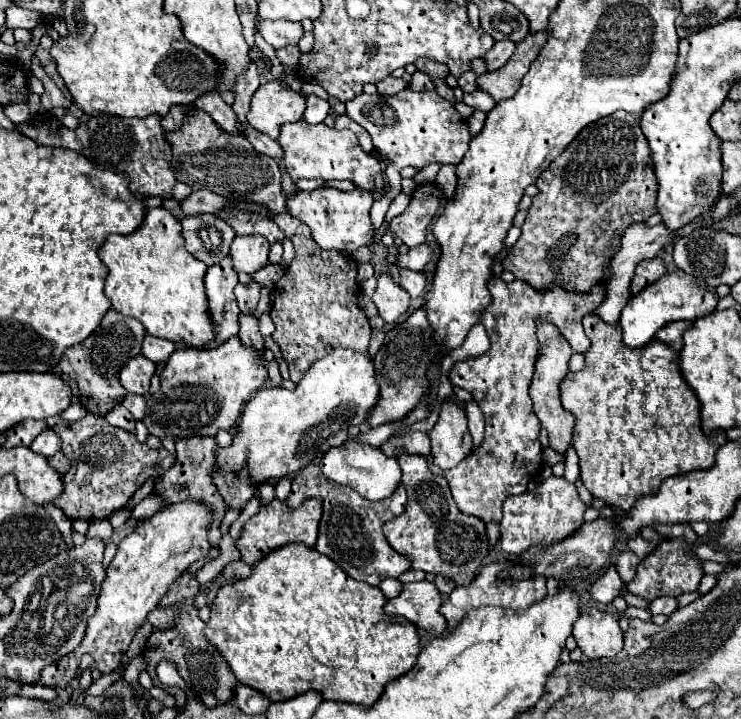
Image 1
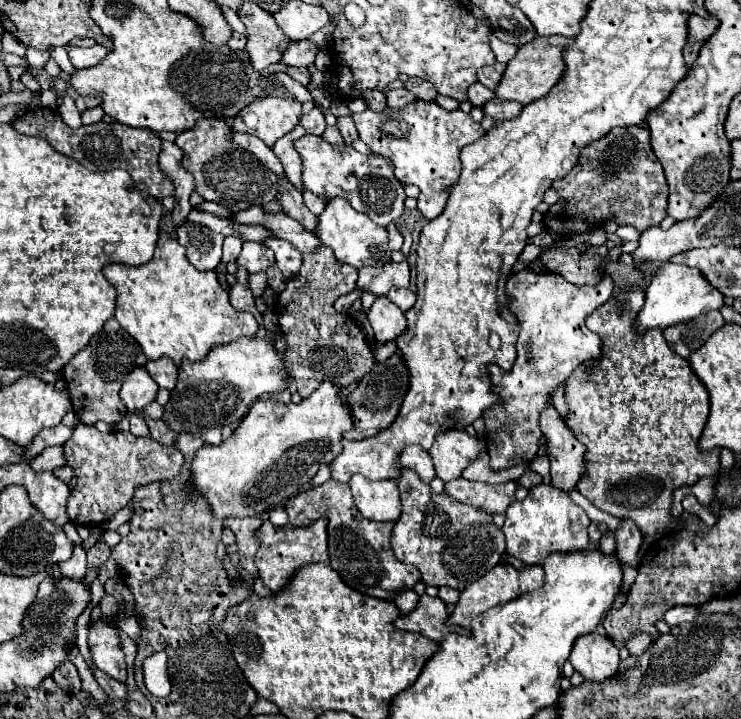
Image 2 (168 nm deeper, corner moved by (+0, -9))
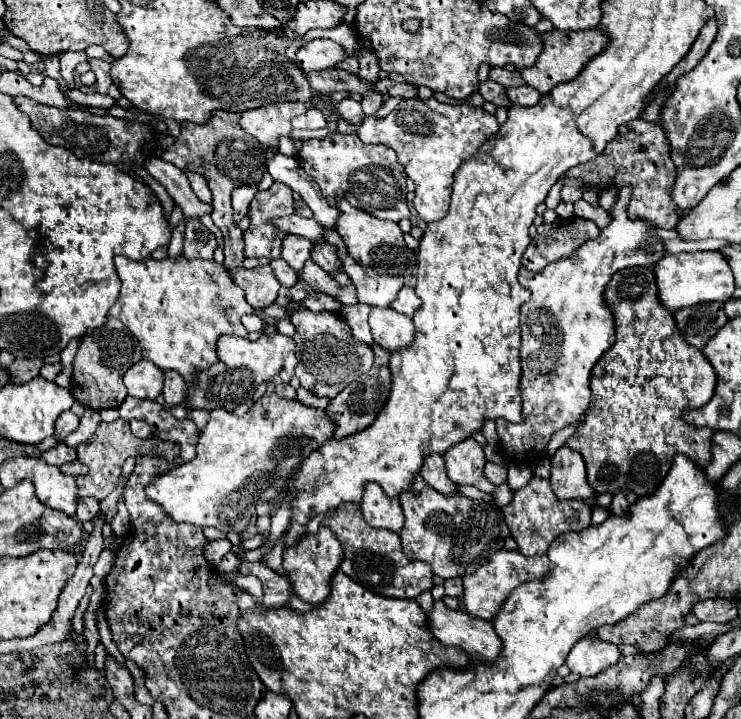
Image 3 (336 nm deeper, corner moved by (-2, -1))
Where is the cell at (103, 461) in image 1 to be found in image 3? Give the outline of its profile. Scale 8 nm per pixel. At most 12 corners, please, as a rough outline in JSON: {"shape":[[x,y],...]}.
{"shape":[[126,420],[100,424],[76,446],[78,496],[104,500],[126,458],[180,458],[180,444],[134,436]]}

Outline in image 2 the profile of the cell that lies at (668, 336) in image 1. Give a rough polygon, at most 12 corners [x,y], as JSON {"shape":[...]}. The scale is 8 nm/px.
{"shape":[[718,310],[666,328],[676,354],[690,358],[720,326]]}

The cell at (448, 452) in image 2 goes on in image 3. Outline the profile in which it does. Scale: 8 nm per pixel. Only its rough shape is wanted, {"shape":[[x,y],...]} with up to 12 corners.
{"shape":[[462,440],[444,454],[448,478],[492,494],[484,448]]}

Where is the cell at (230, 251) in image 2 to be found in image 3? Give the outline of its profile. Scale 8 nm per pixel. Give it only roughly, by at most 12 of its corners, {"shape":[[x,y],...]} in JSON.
{"shape":[[240,186],[232,192],[234,220],[248,214],[256,186]]}

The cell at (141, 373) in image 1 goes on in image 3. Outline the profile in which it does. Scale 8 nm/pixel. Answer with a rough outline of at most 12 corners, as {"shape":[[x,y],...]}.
{"shape":[[148,360],[124,374],[128,396],[156,400],[164,372]]}

